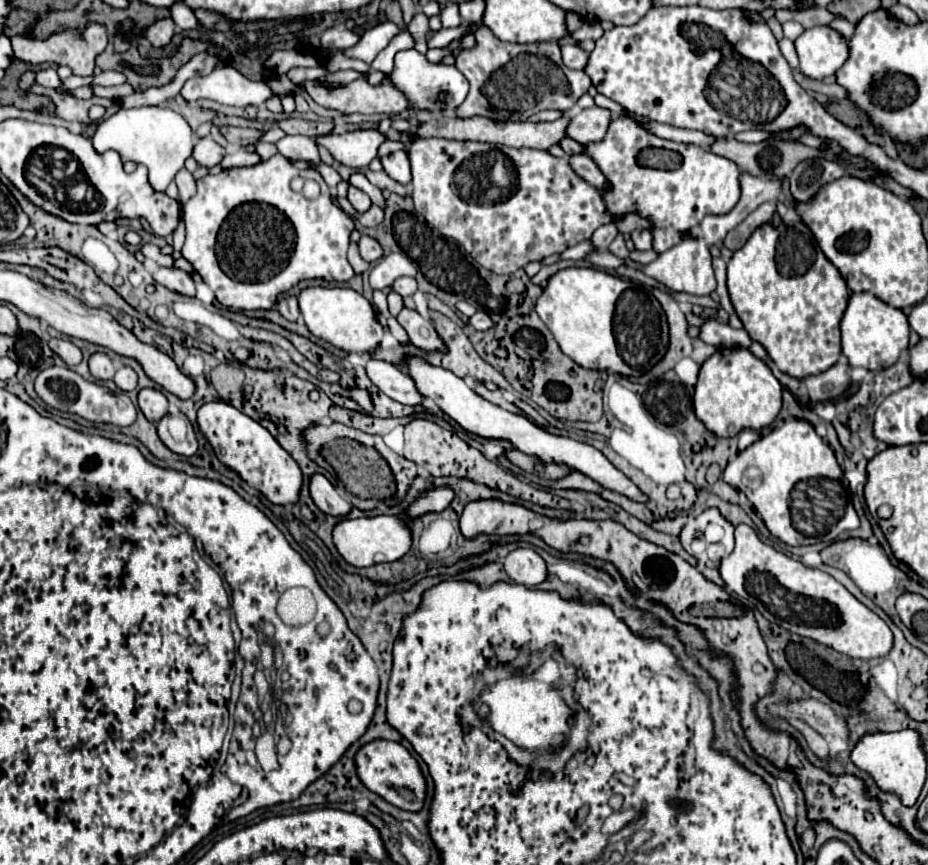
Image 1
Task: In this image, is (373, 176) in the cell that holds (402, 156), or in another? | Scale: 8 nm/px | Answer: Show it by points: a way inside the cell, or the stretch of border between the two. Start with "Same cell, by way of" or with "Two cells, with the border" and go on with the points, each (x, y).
Two cells, with the border (383, 170), (392, 179), (394, 179), (394, 181), (397, 181), (398, 183), (401, 183), (402, 185), (408, 187)

